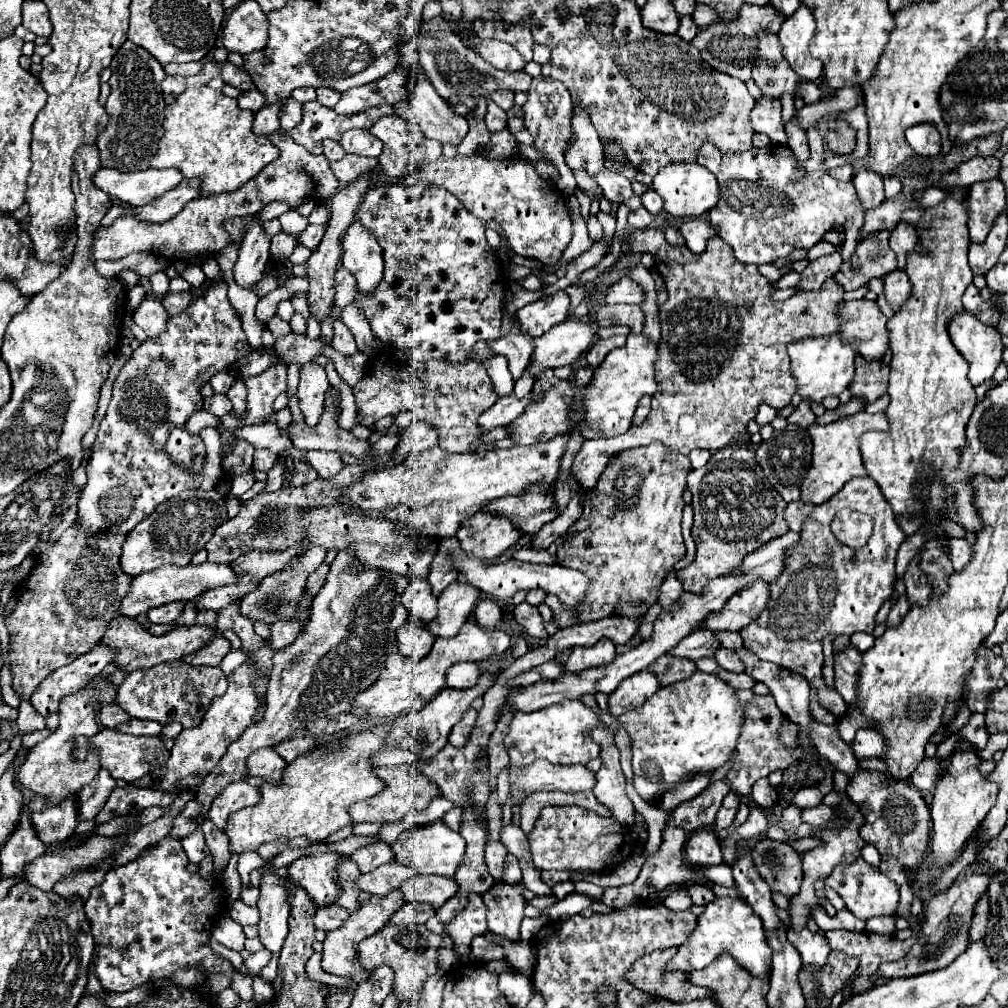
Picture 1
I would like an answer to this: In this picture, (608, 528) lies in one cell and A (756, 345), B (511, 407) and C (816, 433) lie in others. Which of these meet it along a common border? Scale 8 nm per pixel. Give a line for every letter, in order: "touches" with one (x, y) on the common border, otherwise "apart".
A: touches (634, 448)
B: apart
C: apart

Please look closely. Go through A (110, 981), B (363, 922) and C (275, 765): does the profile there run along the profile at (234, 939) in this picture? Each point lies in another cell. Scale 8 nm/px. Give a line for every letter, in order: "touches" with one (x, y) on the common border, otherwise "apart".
A: touches (215, 924)
B: apart
C: apart

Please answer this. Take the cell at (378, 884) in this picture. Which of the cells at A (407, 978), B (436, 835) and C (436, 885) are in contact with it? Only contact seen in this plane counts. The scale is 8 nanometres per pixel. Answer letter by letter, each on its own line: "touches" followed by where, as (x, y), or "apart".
A: apart
B: touches (405, 865)
C: touches (406, 880)

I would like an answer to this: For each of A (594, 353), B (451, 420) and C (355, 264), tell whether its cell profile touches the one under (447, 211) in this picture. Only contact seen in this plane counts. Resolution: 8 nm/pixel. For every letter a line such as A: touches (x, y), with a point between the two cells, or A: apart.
A: apart
B: touches (456, 363)
C: touches (382, 255)

